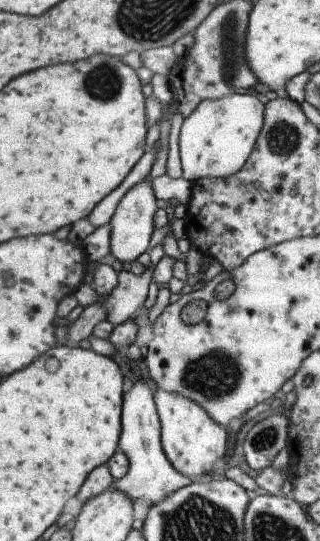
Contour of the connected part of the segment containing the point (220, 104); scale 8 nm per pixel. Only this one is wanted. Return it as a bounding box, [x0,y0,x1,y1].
[178,94,264,182]

